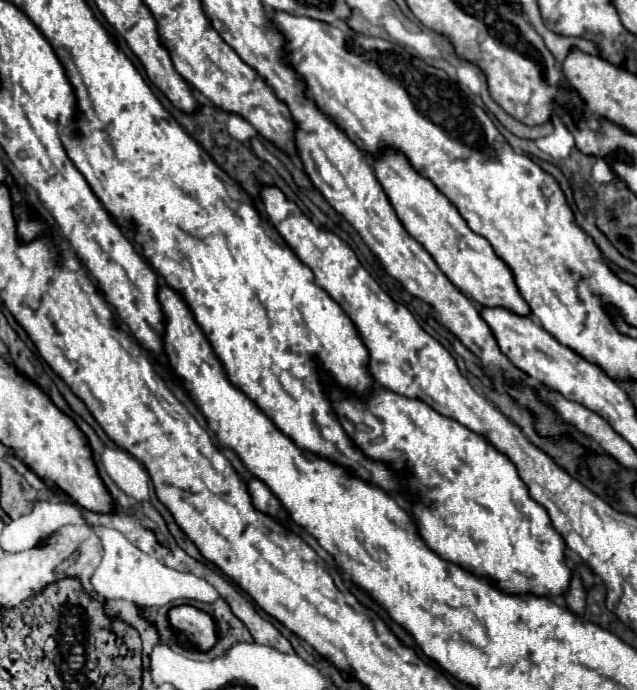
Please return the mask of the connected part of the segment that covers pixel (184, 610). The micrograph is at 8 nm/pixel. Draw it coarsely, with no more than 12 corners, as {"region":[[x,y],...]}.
{"region":[[191,605],[169,611],[185,645],[207,651],[217,641],[215,623]]}

